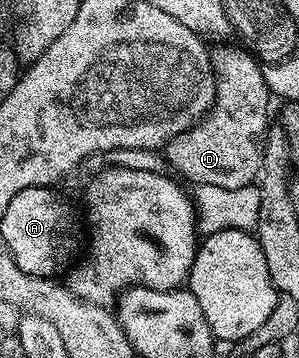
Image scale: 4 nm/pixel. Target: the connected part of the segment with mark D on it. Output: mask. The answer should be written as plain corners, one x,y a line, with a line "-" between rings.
239,48
210,49
215,71
215,97
211,108
194,128
167,143
165,155
172,168
170,171
184,181
191,180
192,185
237,190
246,184
255,184
259,175
263,143
273,120
273,97
267,89
260,61
250,51

